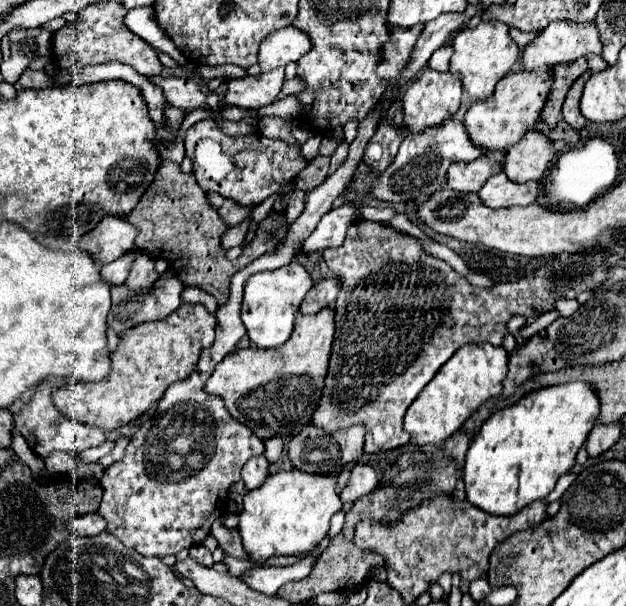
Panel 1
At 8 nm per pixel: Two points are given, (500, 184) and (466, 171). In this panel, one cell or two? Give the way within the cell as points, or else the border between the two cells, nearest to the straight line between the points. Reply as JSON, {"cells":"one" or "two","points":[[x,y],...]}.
{"cells":"two","points":[[477,193],[485,185],[485,182],[491,176],[494,176],[495,174],[498,174],[499,172],[503,171]]}

